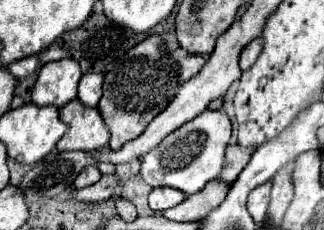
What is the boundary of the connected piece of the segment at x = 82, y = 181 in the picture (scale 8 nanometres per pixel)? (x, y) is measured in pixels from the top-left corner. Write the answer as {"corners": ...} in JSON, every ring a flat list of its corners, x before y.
{"corners":[[92,166,92,168,84,168,84,172,80,172,80,176,74,180,74,186,76,188,86,188,86,186,92,186,92,184,96,184,98,180,100,180,100,170,96,168,96,166]]}

